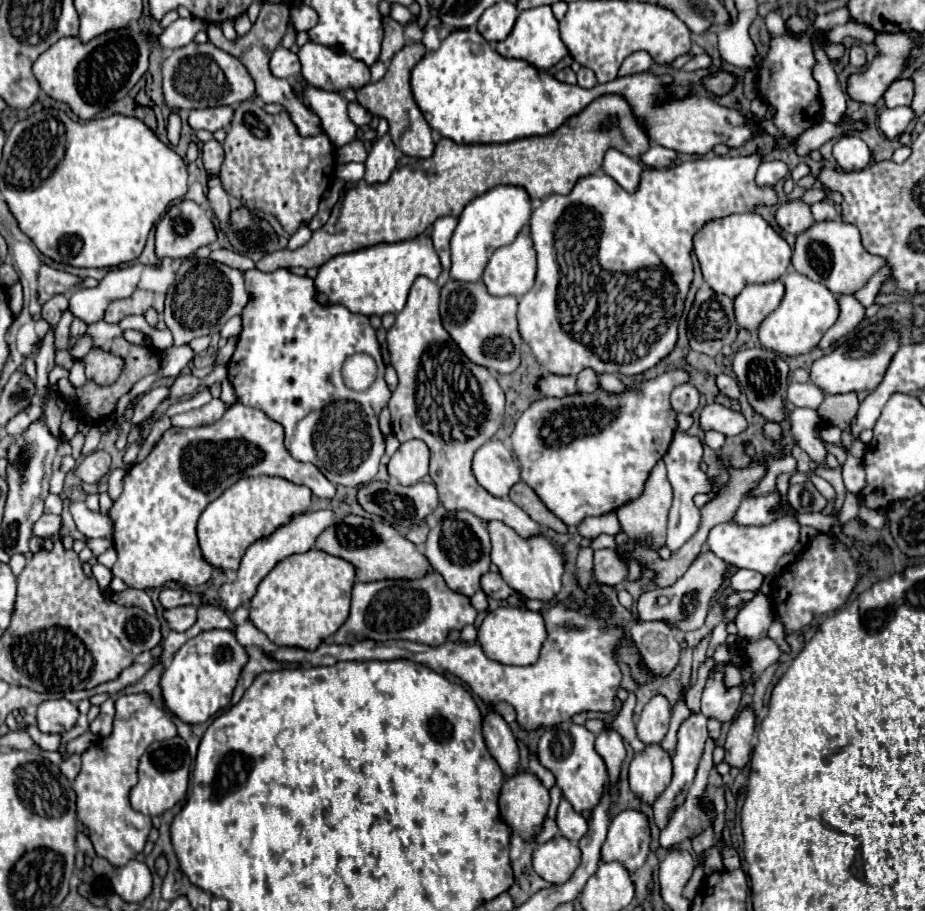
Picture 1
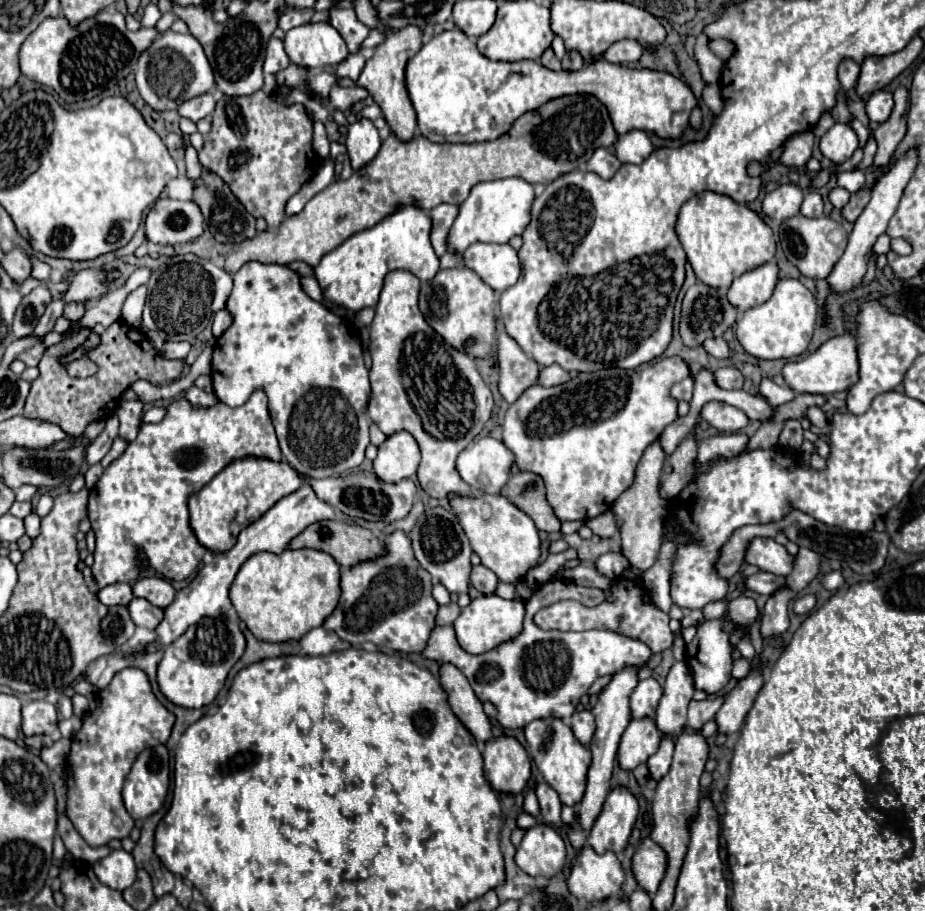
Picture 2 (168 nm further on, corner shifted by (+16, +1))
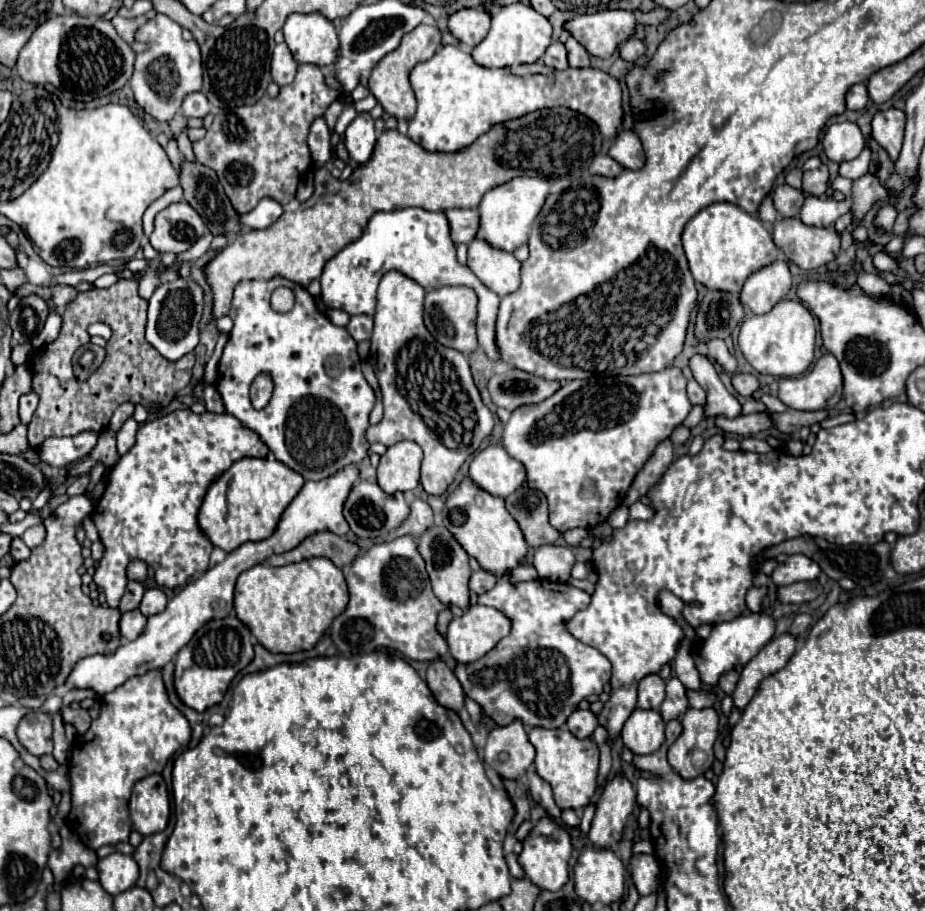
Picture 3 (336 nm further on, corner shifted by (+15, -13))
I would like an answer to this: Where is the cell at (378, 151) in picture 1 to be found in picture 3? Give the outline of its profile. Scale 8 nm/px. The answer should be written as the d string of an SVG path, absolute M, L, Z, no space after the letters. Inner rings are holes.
M359 114L345 130L345 146L349 152L349 158L361 166L369 162L373 156L377 136L373 128L373 118L369 114Z

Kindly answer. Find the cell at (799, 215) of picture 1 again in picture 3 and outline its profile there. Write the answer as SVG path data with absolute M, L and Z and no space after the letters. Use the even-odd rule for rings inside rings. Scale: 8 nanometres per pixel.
M783 184L779 186L775 192L773 192L773 204L775 204L775 210L779 212L779 216L783 218L797 218L799 212L801 212L801 206L805 202L805 196L803 192Z

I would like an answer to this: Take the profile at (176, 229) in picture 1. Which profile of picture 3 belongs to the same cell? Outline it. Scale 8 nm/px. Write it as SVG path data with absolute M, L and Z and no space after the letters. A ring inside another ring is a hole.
M171 204L155 216L151 246L161 254L179 254L189 250L205 232L201 216L187 204Z

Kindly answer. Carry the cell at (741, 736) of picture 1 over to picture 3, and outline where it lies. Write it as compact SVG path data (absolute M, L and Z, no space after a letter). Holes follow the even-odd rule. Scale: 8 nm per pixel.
M783 634L771 640L753 660L749 660L749 664L745 664L741 680L733 692L733 706L739 712L743 712L749 700L759 692L759 684L787 664L793 650L795 650L795 638L791 634Z

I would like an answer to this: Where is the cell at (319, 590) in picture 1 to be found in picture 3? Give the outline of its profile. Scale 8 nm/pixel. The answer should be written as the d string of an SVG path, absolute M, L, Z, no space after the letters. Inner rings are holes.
M309 558L281 568L257 564L237 578L235 612L261 646L271 652L293 654L311 650L327 632L333 618L349 602L341 570L329 558Z

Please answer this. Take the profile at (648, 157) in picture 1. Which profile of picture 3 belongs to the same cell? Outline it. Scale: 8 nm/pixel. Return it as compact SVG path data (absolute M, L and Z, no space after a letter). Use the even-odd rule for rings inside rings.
M629 130L619 132L615 144L609 150L609 156L613 160L617 160L623 168L629 168L629 170L641 170L645 164L643 144L641 144L639 136Z

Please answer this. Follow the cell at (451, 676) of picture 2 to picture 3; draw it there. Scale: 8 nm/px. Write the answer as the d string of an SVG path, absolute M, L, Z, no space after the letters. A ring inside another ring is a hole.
M433 660L427 668L427 686L431 688L437 702L453 712L465 708L465 692L455 674L447 668L443 660Z

